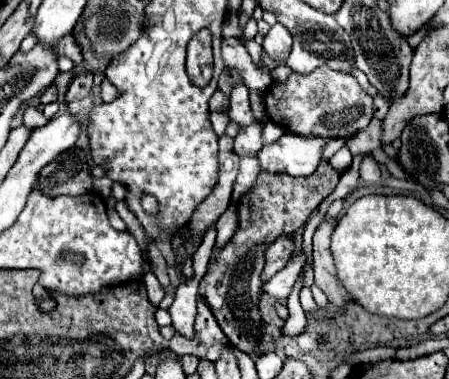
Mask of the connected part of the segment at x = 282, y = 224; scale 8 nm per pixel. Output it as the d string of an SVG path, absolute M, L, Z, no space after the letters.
M320 161L318 169L310 177L288 177L260 173L248 193L236 205L238 229L232 239L222 247L214 249L208 261L208 271L200 281L198 295L206 301L214 313L220 329L230 339L230 343L244 351L254 353L260 335L260 273L264 267L264 253L270 243L280 235L290 235L300 229L312 211L334 191L338 185L338 175L328 161Z

